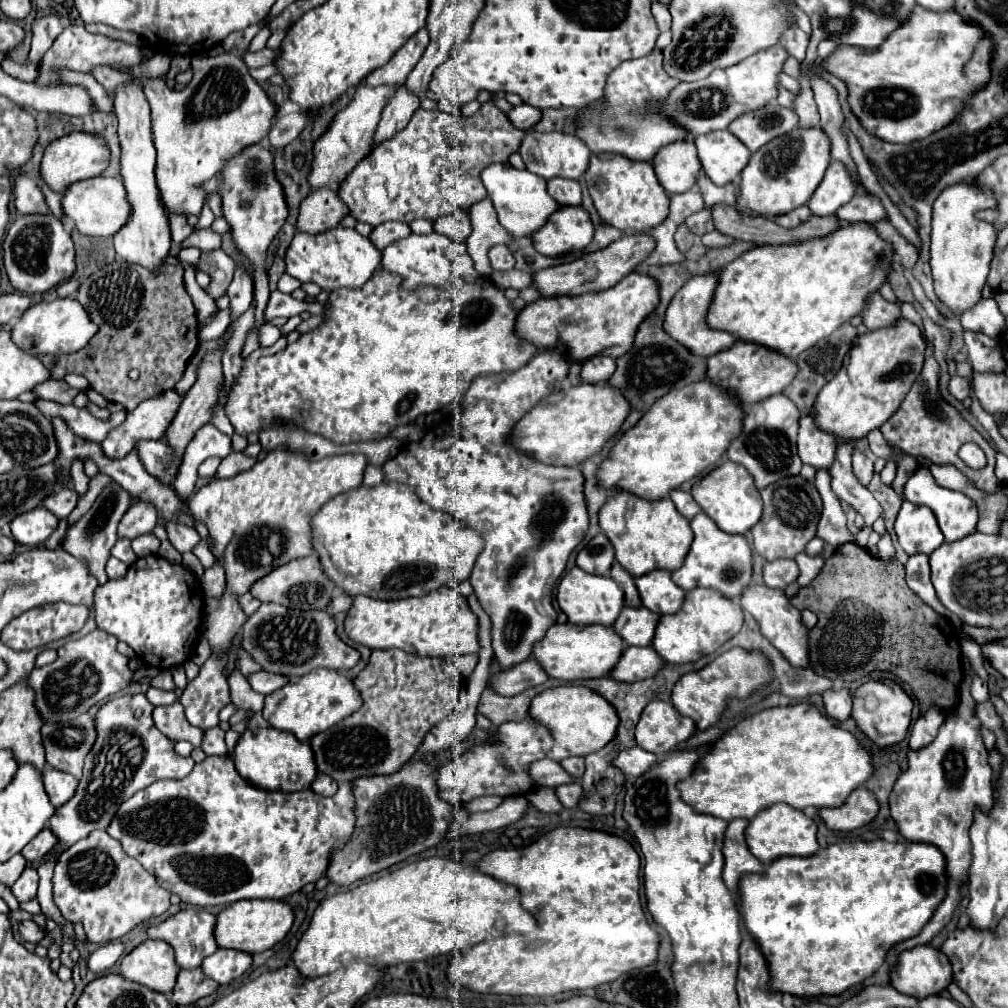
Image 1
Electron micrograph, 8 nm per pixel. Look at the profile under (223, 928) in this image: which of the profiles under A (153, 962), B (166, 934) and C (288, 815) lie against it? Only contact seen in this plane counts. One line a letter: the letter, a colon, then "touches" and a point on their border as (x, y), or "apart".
A: apart
B: touches (213, 932)
C: touches (253, 899)

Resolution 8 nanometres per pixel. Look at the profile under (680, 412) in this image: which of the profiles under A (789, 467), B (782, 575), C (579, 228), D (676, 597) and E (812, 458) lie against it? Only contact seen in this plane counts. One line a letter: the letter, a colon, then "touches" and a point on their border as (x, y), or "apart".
A: touches (739, 433)
B: apart
C: apart
D: apart
E: apart

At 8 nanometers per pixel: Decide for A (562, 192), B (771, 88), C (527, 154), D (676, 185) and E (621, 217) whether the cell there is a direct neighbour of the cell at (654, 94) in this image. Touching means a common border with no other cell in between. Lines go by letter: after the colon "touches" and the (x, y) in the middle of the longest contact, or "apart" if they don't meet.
A: apart
B: touches (673, 117)
C: touches (583, 142)
D: touches (667, 145)
E: touches (622, 155)

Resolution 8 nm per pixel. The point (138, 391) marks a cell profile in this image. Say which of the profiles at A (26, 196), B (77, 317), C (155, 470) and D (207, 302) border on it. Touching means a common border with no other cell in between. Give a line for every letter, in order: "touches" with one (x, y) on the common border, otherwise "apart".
A: apart
B: touches (88, 340)
C: apart
D: touches (189, 294)

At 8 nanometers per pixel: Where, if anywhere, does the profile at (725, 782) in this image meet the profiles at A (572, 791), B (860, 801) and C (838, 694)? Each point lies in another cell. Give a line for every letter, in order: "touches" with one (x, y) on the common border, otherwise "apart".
A: apart
B: touches (843, 801)
C: touches (829, 716)

